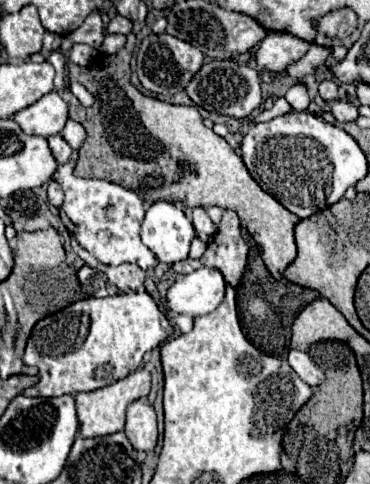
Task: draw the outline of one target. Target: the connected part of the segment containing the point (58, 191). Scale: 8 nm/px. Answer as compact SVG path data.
M50 180L50 186L48 186L48 200L52 206L60 208L64 204L64 190L60 188L60 184L56 184L56 180Z

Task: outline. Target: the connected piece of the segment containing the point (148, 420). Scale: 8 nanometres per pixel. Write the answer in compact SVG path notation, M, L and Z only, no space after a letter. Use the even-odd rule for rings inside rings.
M146 398L132 402L126 410L126 436L136 450L150 452L156 446L156 412Z

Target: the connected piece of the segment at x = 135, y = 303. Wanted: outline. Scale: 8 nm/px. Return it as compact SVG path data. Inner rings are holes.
M140 287L128 292L119 289L116 296L90 298L90 328L84 342L80 338L80 312L86 310L80 310L80 302L46 316L34 326L26 346L24 364L36 366L40 370L40 380L36 384L40 396L74 396L78 392L90 392L114 384L116 380L134 372L146 352L160 346L168 336L172 336L172 324L158 310L152 296L146 290L139 290ZM137 290L138 292L129 292Z

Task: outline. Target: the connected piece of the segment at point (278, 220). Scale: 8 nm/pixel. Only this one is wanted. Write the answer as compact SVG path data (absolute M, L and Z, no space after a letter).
M128 34L126 46L114 56L98 56L84 68L68 64L70 80L84 84L96 98L92 108L84 108L70 90L62 90L62 98L70 108L70 118L84 124L88 132L78 150L74 174L122 184L138 192L142 200L178 200L190 208L218 206L234 210L260 246L268 272L280 280L284 270L296 260L294 228L300 218L292 216L292 212L256 184L242 158L222 136L204 126L194 106L174 106L144 96L130 84L134 42L134 34Z

